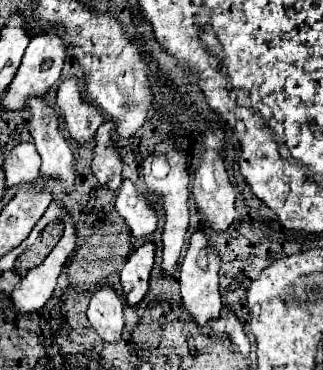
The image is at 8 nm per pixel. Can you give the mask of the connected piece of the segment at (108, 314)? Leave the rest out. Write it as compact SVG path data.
M101 287L93 293L87 309L87 319L103 341L107 343L121 341L123 301L111 287Z

